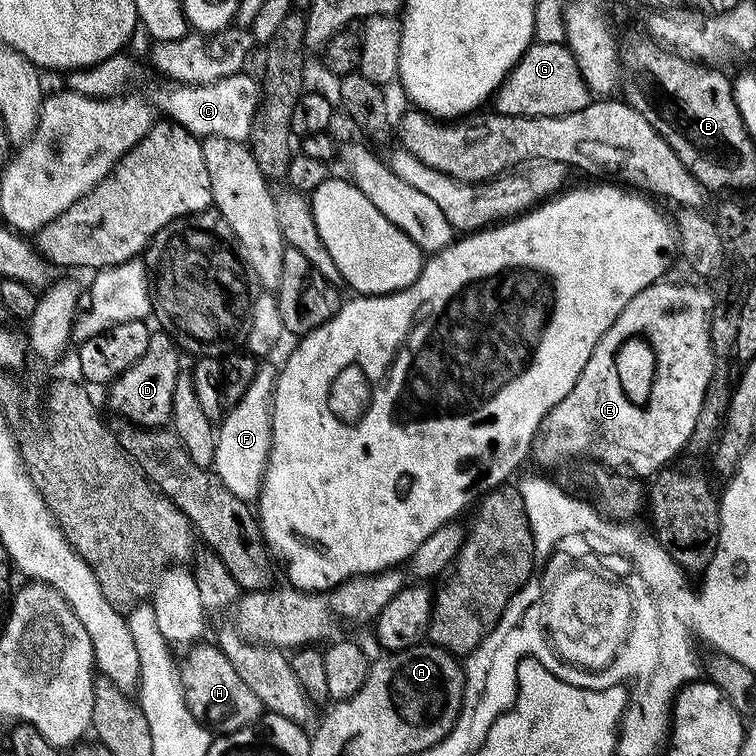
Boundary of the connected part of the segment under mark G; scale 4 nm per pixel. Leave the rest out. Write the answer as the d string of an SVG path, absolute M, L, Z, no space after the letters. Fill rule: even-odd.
M548 40L545 44L540 42L534 42L527 48L522 54L520 61L512 67L512 73L505 78L503 83L500 84L500 88L494 97L494 108L495 111L501 112L503 116L541 116L542 118L554 118L555 116L565 116L566 114L574 114L574 110L582 110L582 106L591 104L594 99L594 93L588 88L588 83L582 78L582 70L578 66L578 62L574 58L574 54L568 48L567 43L559 42L555 44L554 41Z

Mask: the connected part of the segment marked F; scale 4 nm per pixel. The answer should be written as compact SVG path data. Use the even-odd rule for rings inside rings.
M264 362L257 367L254 382L250 382L246 394L242 394L242 402L223 413L216 434L212 468L230 494L247 502L255 501L260 495L260 483L264 481L272 449L272 395L276 392L278 368L268 363L272 362Z

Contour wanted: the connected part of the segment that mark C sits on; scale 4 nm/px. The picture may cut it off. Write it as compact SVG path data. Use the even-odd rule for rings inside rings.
M243 72L220 79L216 83L202 85L168 86L154 102L163 117L175 121L196 137L214 136L230 138L231 141L246 142L252 133L256 113L262 103L262 86Z

